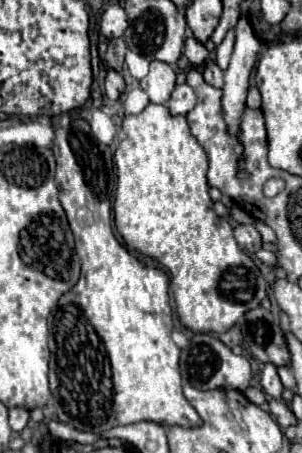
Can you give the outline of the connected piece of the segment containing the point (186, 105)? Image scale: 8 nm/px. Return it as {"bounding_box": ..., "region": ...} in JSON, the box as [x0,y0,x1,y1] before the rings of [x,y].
{"bounding_box":[169,84,195,114],"region":[[[181,84],[181,86],[175,86],[173,94],[171,94],[171,100],[169,100],[169,110],[171,114],[187,114],[193,110],[195,106],[195,92],[189,84]]]}

